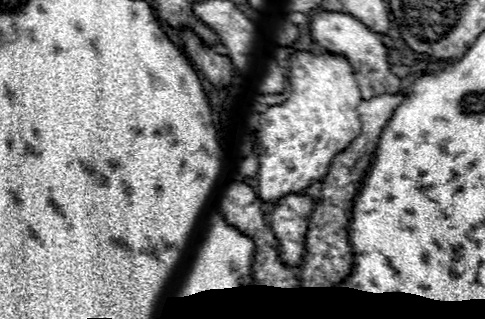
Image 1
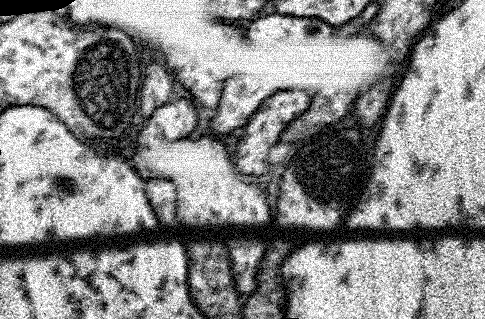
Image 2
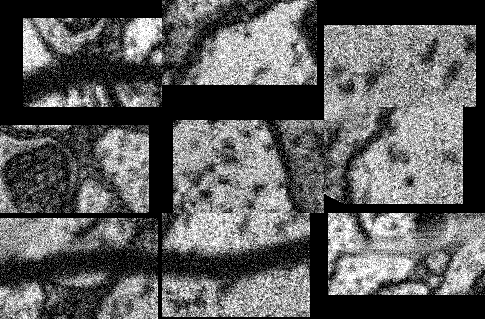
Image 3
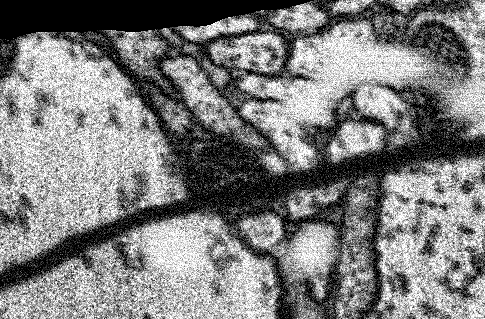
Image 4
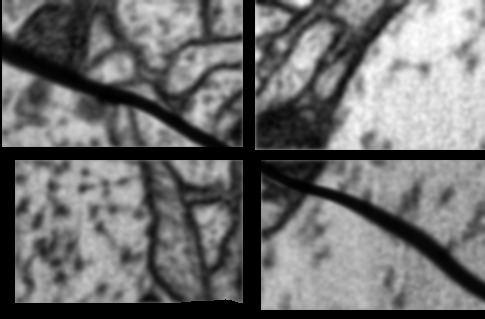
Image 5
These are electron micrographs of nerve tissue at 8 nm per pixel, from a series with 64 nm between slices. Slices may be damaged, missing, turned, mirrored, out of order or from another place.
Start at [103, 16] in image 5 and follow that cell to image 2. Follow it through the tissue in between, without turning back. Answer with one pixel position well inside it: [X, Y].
[157, 85]

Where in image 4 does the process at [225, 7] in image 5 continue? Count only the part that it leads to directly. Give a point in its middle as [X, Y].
[264, 54]

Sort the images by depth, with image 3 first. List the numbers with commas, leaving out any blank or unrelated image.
3, 1, 2, 4, 5

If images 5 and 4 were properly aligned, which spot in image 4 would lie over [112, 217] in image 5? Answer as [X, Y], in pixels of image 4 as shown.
[414, 237]

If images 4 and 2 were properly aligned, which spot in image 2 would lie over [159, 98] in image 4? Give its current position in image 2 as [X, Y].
[387, 75]

